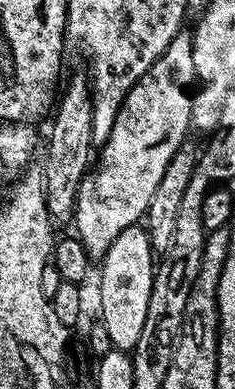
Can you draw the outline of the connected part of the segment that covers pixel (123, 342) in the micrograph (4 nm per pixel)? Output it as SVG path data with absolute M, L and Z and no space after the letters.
M139 225L121 231L119 237L108 247L101 262L103 262L99 281L101 325L107 329L110 346L114 350L129 353L138 344L143 331L153 288L155 253L148 232Z

